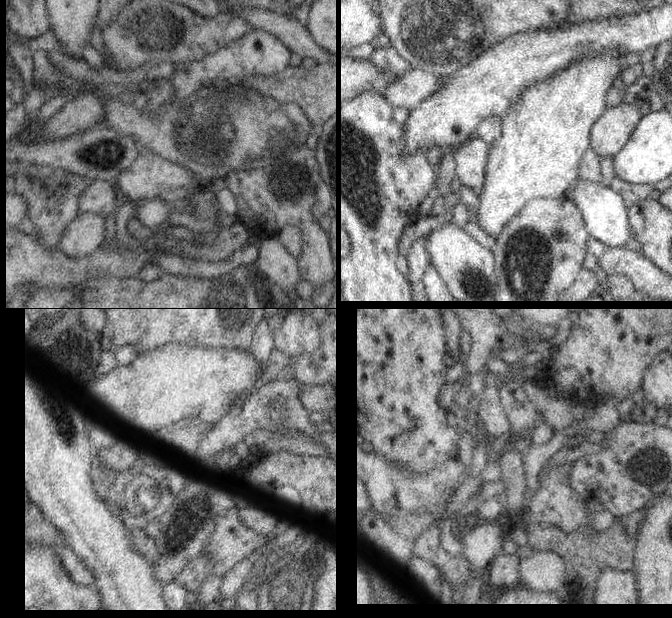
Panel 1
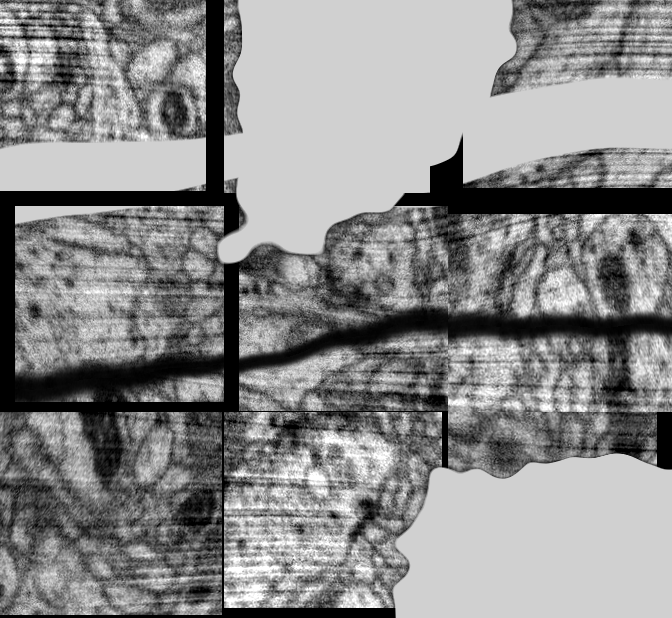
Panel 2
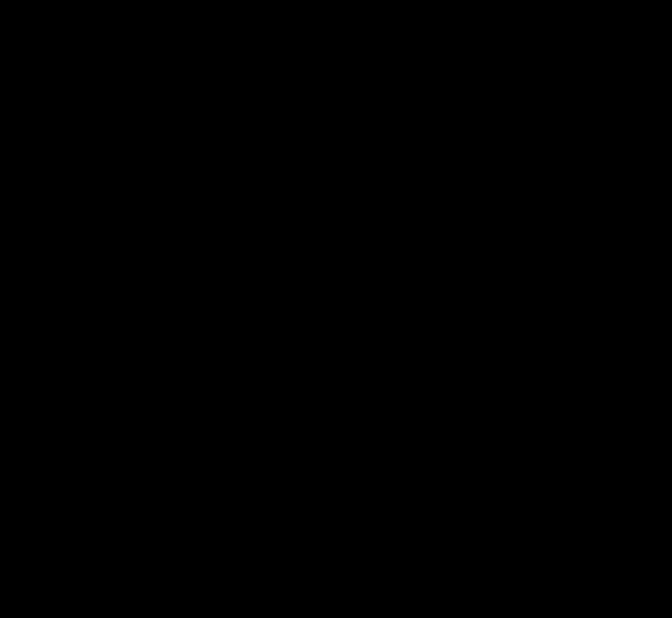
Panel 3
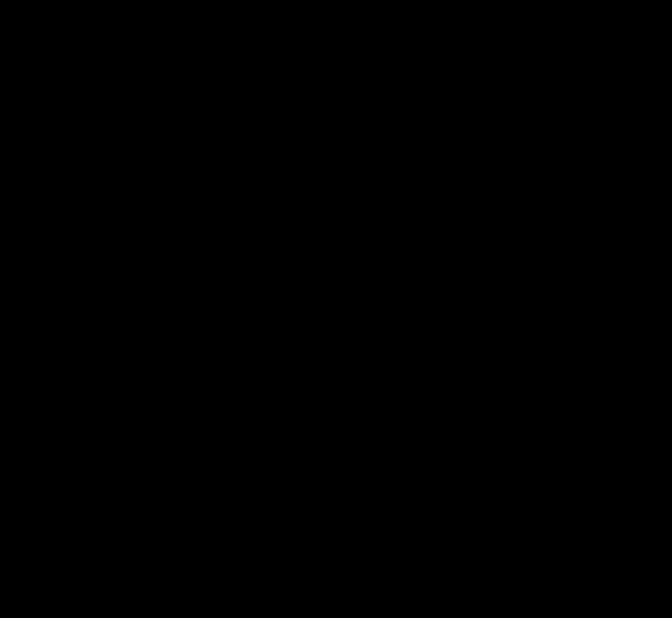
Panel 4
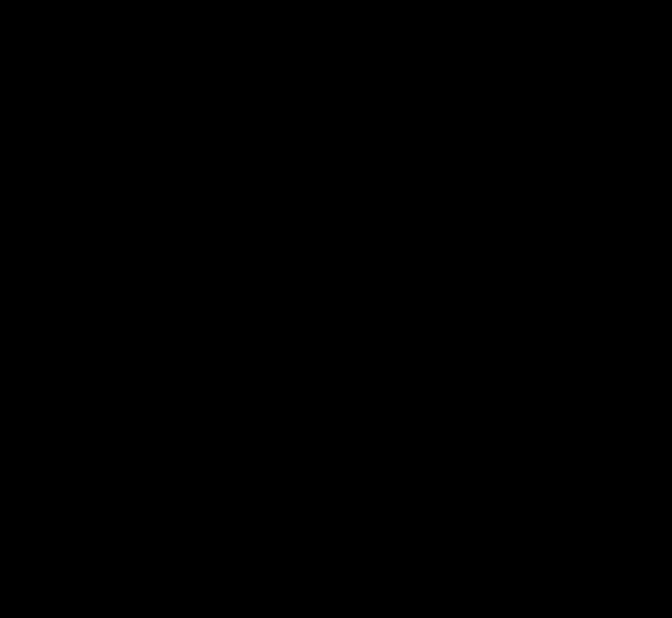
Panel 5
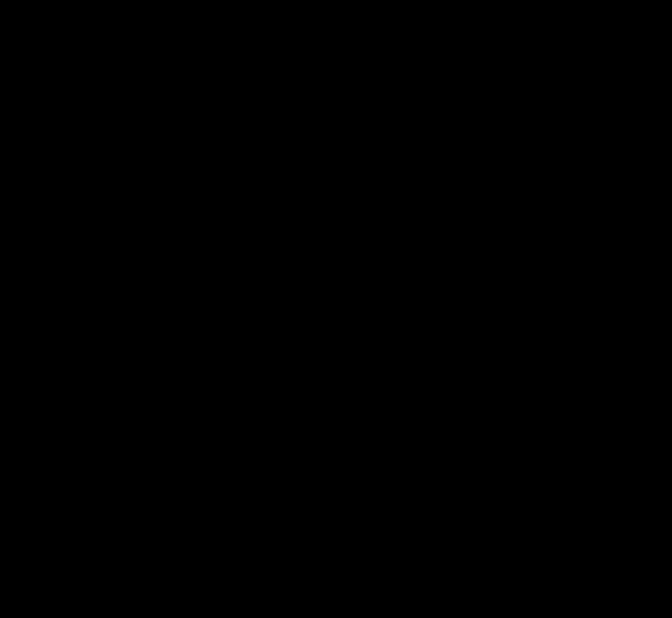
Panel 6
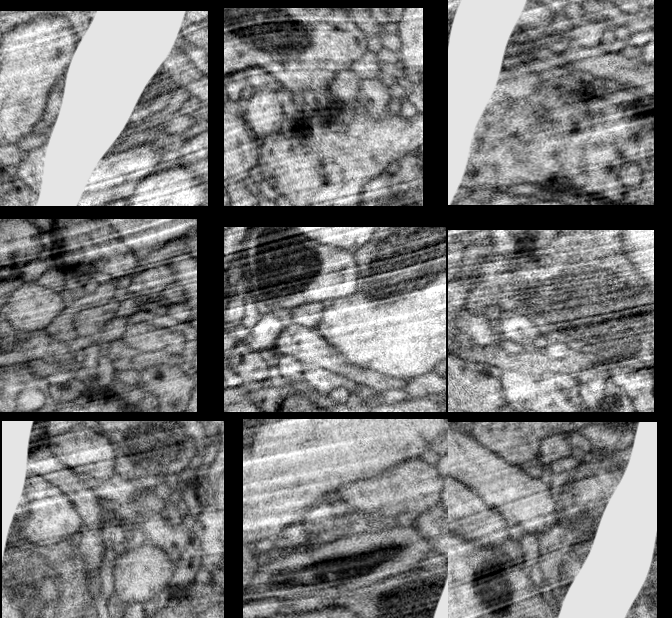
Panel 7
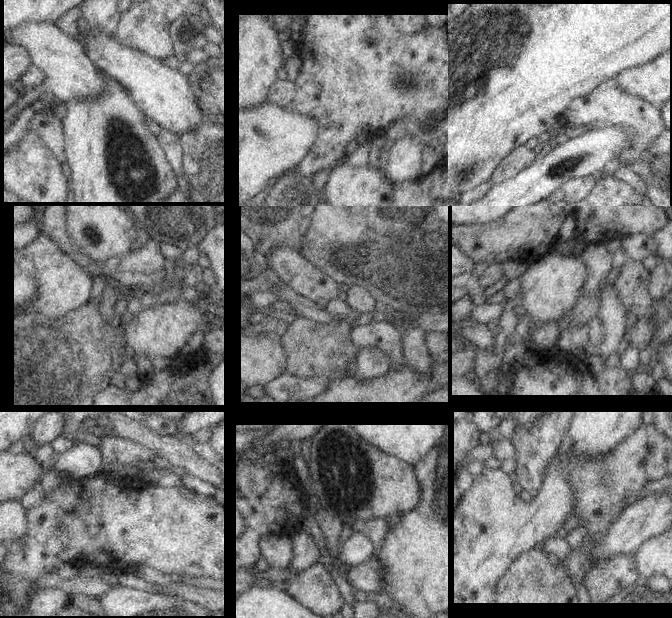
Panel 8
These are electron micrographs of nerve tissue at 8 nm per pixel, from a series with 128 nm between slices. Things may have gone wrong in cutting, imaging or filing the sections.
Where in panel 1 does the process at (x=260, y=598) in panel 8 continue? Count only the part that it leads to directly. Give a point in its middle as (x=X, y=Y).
(x=653, y=152)

